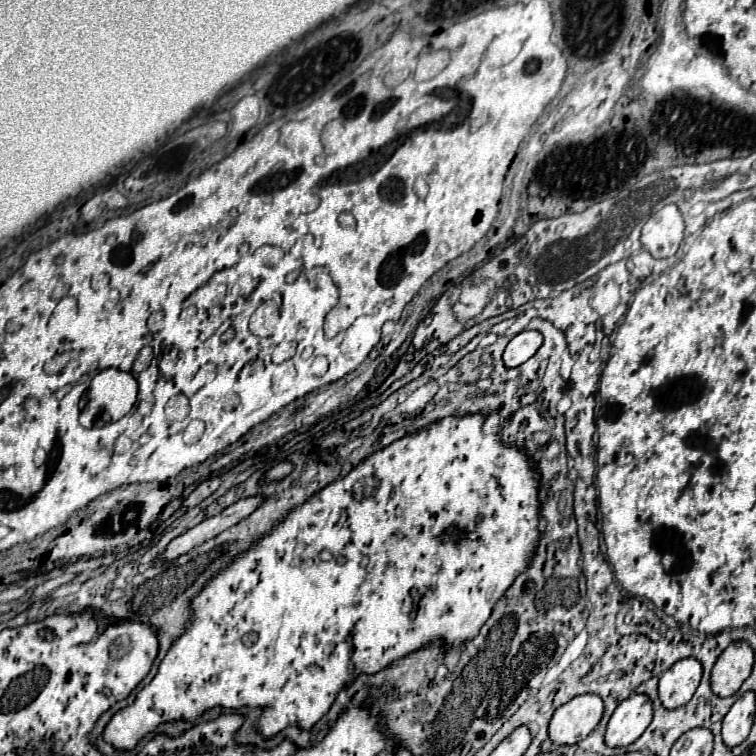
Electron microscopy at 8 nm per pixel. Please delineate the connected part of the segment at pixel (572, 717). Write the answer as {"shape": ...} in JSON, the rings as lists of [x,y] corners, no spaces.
{"shape":[[[577,695],[553,713],[549,739],[557,745],[575,745],[597,727],[601,715],[603,701],[597,695]]]}

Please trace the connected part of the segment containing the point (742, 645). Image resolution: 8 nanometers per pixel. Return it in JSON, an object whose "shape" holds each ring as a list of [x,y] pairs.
{"shape":[[[747,641],[731,643],[715,661],[711,671],[711,689],[719,697],[731,697],[753,669],[753,649]]]}

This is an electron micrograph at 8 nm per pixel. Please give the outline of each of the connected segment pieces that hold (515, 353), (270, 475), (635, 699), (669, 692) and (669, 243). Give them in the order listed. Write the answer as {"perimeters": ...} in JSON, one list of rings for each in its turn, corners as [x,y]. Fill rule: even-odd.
{"perimeters":[[[[521,331],[509,341],[503,353],[505,367],[511,369],[511,367],[523,365],[527,359],[531,359],[537,353],[541,345],[543,345],[543,335],[539,331]]],[[[281,462],[269,469],[263,477],[261,477],[261,483],[278,482],[289,475],[293,467],[294,465],[291,462]]],[[[629,695],[611,715],[605,731],[605,743],[609,747],[627,747],[637,741],[649,727],[653,717],[653,705],[647,695]]],[[[687,657],[659,677],[659,699],[665,709],[677,709],[691,701],[701,681],[701,663]]],[[[667,205],[653,213],[641,231],[643,247],[655,257],[673,257],[683,239],[683,217],[677,205]]]]}

